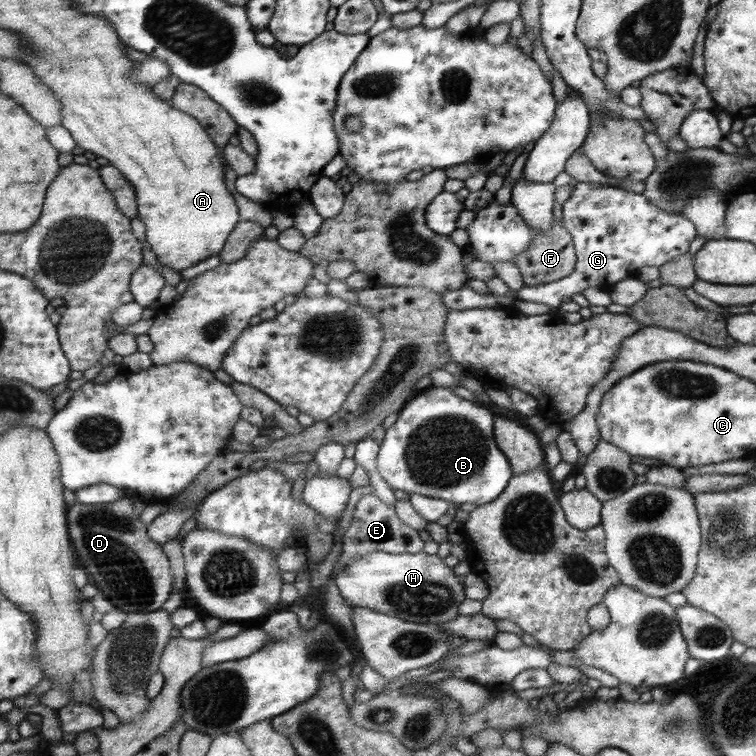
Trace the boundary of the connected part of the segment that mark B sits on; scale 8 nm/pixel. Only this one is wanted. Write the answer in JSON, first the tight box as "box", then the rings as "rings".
{"box":[377,387,514,506],"rings":[[[430,387],[414,394],[399,412],[396,422],[385,432],[377,455],[377,470],[390,488],[439,498],[460,506],[471,502],[485,505],[498,498],[514,476],[512,464],[496,441],[496,422],[490,410],[458,398],[450,387]]]}

